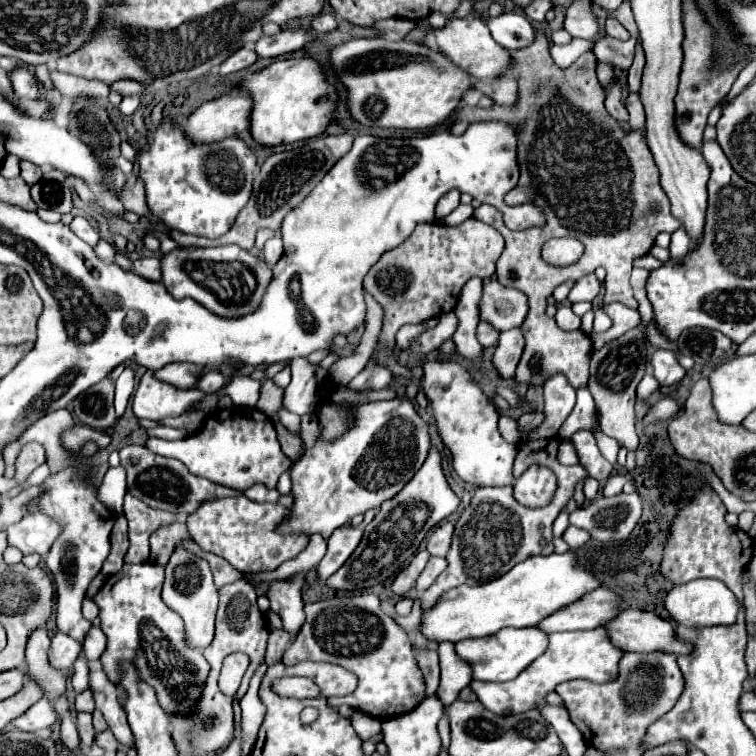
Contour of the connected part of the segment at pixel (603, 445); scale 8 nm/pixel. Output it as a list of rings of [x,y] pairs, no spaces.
[[[597,427],[593,433],[599,450],[603,453],[603,457],[611,463],[611,465],[615,465],[617,463],[617,451],[619,451],[619,443],[615,441],[615,439],[611,439],[611,437],[606,436],[600,429]]]

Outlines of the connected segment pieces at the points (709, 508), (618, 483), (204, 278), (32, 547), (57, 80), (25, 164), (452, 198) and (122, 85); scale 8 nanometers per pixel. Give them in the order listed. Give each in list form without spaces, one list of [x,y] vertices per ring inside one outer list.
[[[701,485],[701,489],[697,489],[687,501],[681,501],[679,513],[671,523],[659,573],[671,583],[687,583],[699,577],[719,579],[735,593],[737,601],[743,603],[743,573],[755,553],[755,541],[745,531],[729,527],[725,513],[727,509],[723,501],[709,485]]]
[[[611,475],[611,479],[605,483],[603,487],[603,497],[613,497],[613,495],[619,495],[623,485],[625,485],[625,477],[623,475]]]
[[[239,245],[203,249],[195,247],[191,251],[173,249],[171,253],[161,257],[161,275],[161,283],[175,299],[191,297],[211,313],[227,319],[239,319],[255,313],[273,279],[271,267],[261,257],[241,249]]]
[[[31,513],[7,529],[7,545],[17,547],[23,555],[45,555],[55,535],[59,535],[59,525],[55,525],[55,521],[41,513]]]
[[[49,69],[49,77],[55,85],[55,89],[61,95],[67,95],[71,99],[75,97],[95,97],[95,99],[107,99],[109,95],[109,85],[101,81],[89,81],[83,77],[73,77],[73,75],[63,75],[55,69]]]
[[[21,161],[21,177],[25,179],[27,185],[35,185],[41,175],[43,173],[41,173],[41,167],[39,165],[35,165],[31,161]]]
[[[451,191],[451,193],[445,193],[439,203],[437,203],[437,219],[443,219],[447,217],[455,207],[459,205],[459,191]]]
[[[123,79],[123,81],[115,81],[115,83],[111,85],[111,89],[119,91],[121,95],[131,95],[131,93],[143,91],[143,85],[141,85],[141,83],[135,83],[135,81],[129,81],[129,79]]]

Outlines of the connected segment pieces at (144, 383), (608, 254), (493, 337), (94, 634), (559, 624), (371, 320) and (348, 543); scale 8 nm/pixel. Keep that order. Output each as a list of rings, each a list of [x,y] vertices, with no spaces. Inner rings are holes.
[[[147,371],[133,395],[133,413],[137,419],[161,421],[165,417],[183,415],[203,399],[205,393],[201,389],[175,389],[173,385],[159,381],[153,371]]]
[[[537,30],[535,40],[529,47],[511,51],[511,73],[519,85],[519,91],[517,91],[519,97],[513,107],[501,107],[501,105],[493,105],[489,109],[461,107],[455,119],[449,123],[449,131],[459,135],[467,129],[469,123],[485,121],[485,119],[501,119],[501,121],[511,121],[519,125],[519,147],[517,147],[519,167],[521,167],[519,193],[521,193],[521,199],[535,199],[535,203],[547,215],[547,225],[539,229],[509,231],[505,227],[501,213],[487,204],[475,208],[473,217],[495,227],[505,239],[505,251],[497,259],[497,281],[507,287],[517,287],[529,297],[529,315],[521,325],[525,335],[525,351],[517,365],[515,381],[543,385],[551,375],[563,373],[569,379],[569,383],[575,389],[579,389],[589,379],[589,355],[593,345],[591,345],[590,336],[580,329],[570,332],[561,331],[555,325],[555,319],[545,315],[547,299],[553,295],[553,289],[567,279],[577,279],[593,273],[597,267],[603,267],[606,271],[603,302],[605,304],[623,303],[631,309],[637,309],[637,301],[629,285],[629,275],[631,275],[629,271],[633,269],[633,261],[649,253],[657,233],[661,231],[673,233],[675,229],[679,229],[681,223],[677,217],[673,217],[667,195],[659,185],[659,169],[649,153],[645,137],[639,131],[625,131],[621,123],[607,113],[603,105],[603,87],[595,75],[595,65],[597,65],[595,55],[587,51],[567,69],[545,69],[545,61],[553,61],[549,48],[547,37]],[[649,201],[659,203],[659,209],[661,209],[659,215],[649,215]],[[575,231],[577,231],[577,239],[585,245],[585,253],[575,265],[551,267],[543,259],[537,259],[547,239],[567,237],[567,235],[573,235]]]
[[[479,323],[479,327],[477,327],[477,339],[479,339],[479,343],[481,343],[483,347],[495,345],[495,343],[497,343],[497,337],[499,337],[499,333],[497,333],[495,329],[491,329],[491,325]]]
[[[93,627],[89,633],[87,633],[87,637],[85,637],[85,643],[83,643],[83,653],[85,653],[85,657],[89,659],[89,661],[95,661],[95,659],[99,659],[101,657],[101,653],[103,653],[103,649],[105,649],[105,635],[101,633],[101,629],[99,627]]]
[[[595,589],[595,591],[585,593],[581,599],[551,613],[543,621],[539,621],[537,629],[541,629],[547,635],[555,631],[595,629],[607,623],[607,619],[615,617],[617,613],[619,613],[617,595],[609,589]]]
[[[365,293],[365,303],[367,303],[367,317],[365,317],[365,333],[361,337],[361,343],[357,349],[349,355],[337,361],[331,369],[329,375],[335,379],[335,383],[347,385],[367,363],[367,359],[373,353],[377,335],[379,335],[379,321],[381,321],[381,305],[375,305],[375,299]]]
[[[349,523],[341,525],[339,529],[335,529],[335,533],[329,537],[327,543],[327,553],[319,563],[319,577],[327,579],[331,577],[355,551],[355,547],[361,541],[363,531],[359,527],[353,527]]]

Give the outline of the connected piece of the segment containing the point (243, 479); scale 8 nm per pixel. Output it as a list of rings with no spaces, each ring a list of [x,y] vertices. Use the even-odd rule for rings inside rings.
[[[215,409],[209,413],[199,433],[179,441],[151,437],[147,441],[147,447],[157,455],[185,463],[185,467],[199,477],[237,491],[245,491],[257,483],[265,485],[267,489],[275,489],[281,471],[287,471],[291,467],[291,461],[283,455],[275,437],[273,421],[259,409]]]

